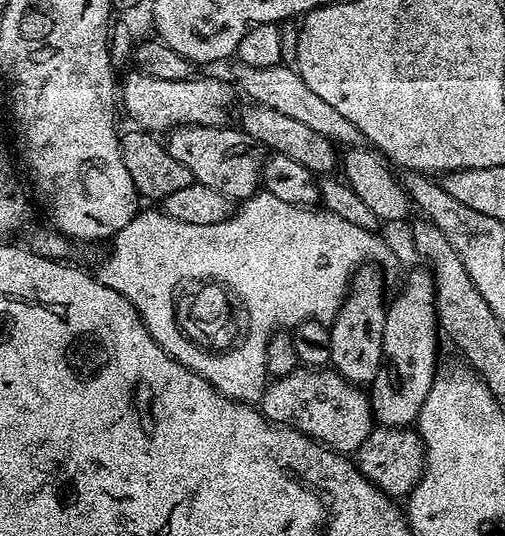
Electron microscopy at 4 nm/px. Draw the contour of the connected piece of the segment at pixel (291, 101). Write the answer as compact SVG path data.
M280 65L278 67L245 67L236 66L235 79L233 83L240 92L244 91L248 95L252 104L277 109L277 113L283 114L284 117L293 117L297 121L302 121L308 129L314 129L321 133L330 143L334 143L343 149L364 146L365 140L363 134L343 116L338 109L333 109L333 105L321 101L309 85L299 76L298 70L291 65Z

